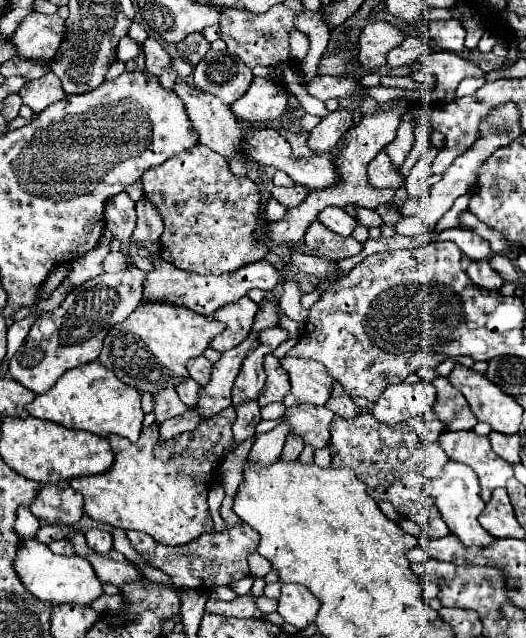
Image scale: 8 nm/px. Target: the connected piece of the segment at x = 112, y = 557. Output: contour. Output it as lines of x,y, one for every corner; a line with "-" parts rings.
82,532
72,534
70,540
74,544
74,552
78,552
82,558
92,562
92,566
96,570
96,576
102,582
108,582
108,584
114,584
114,586
122,588
128,582
142,580
142,574
138,572
138,568
134,568
132,562
122,552
110,550
108,554
98,554
98,552
90,550

